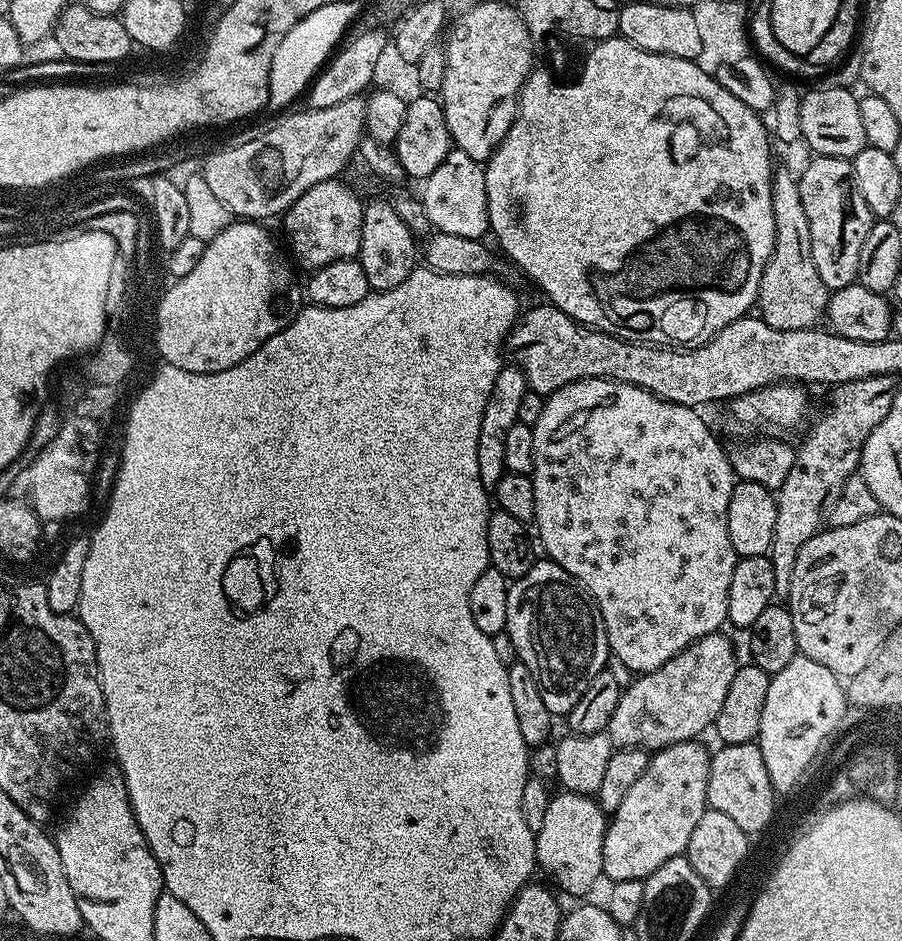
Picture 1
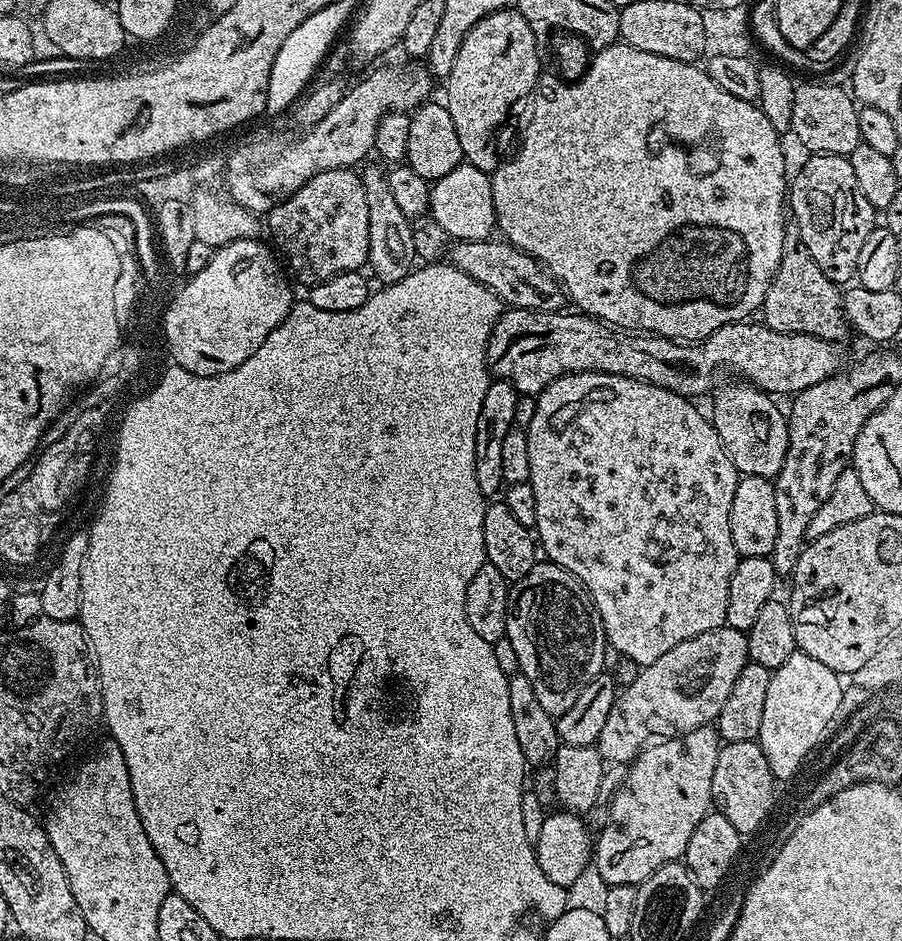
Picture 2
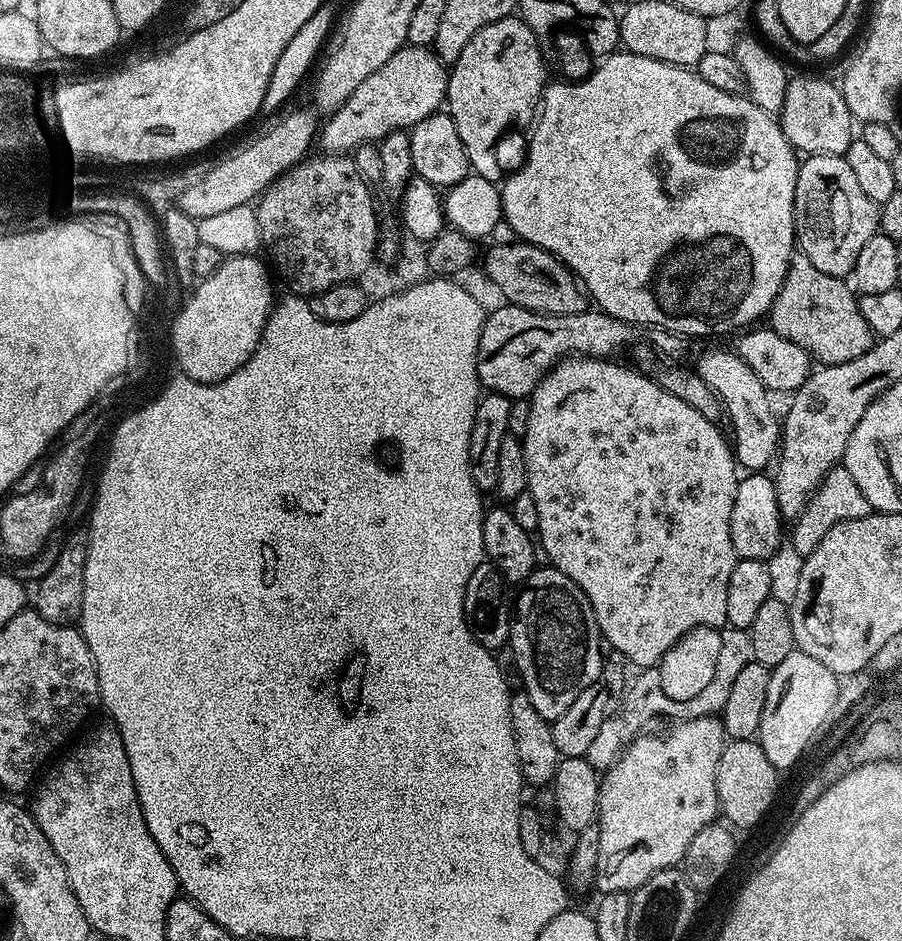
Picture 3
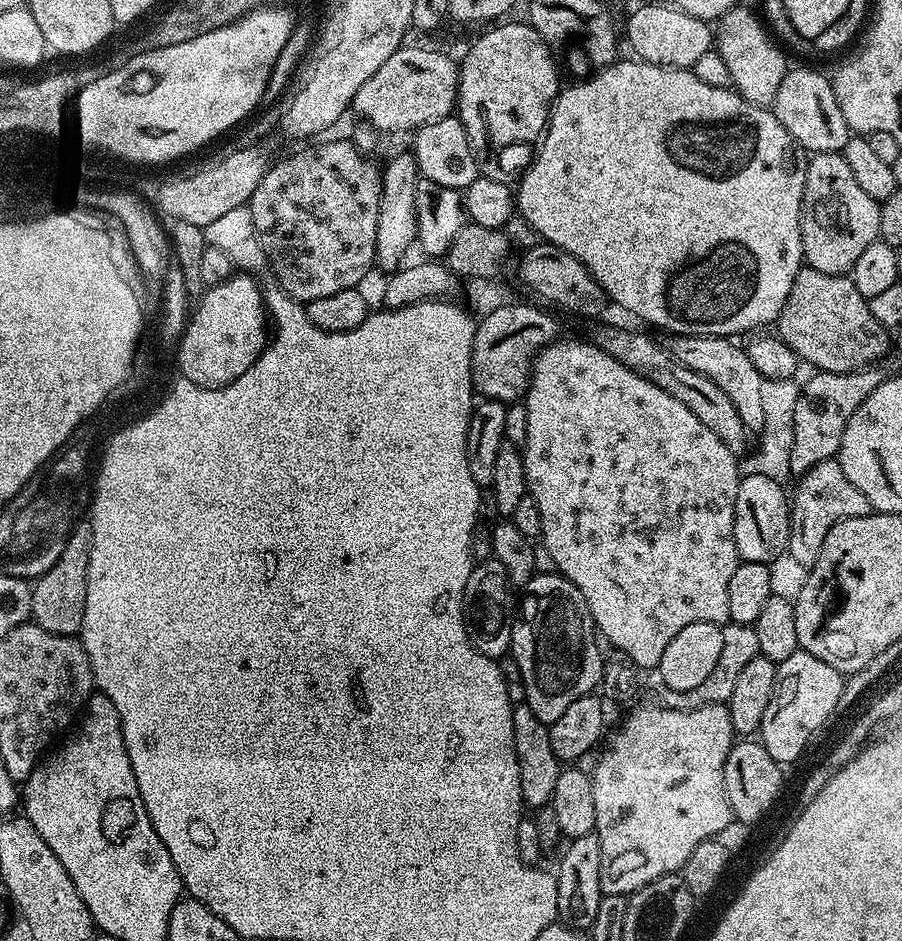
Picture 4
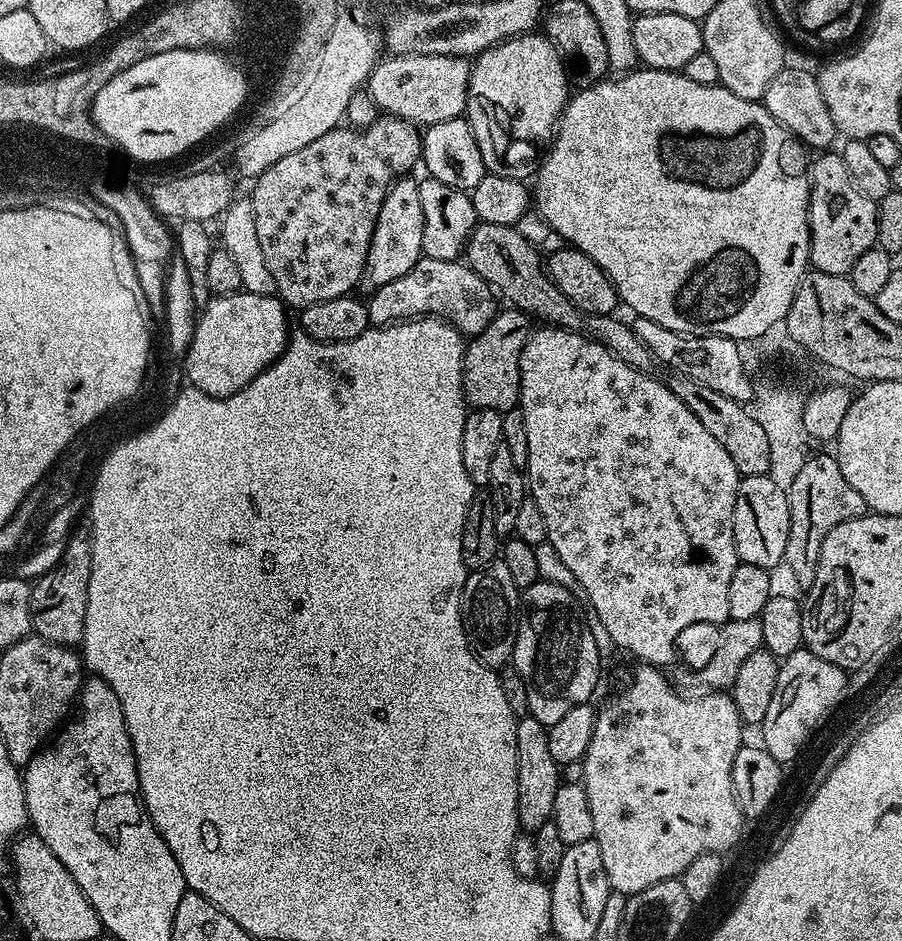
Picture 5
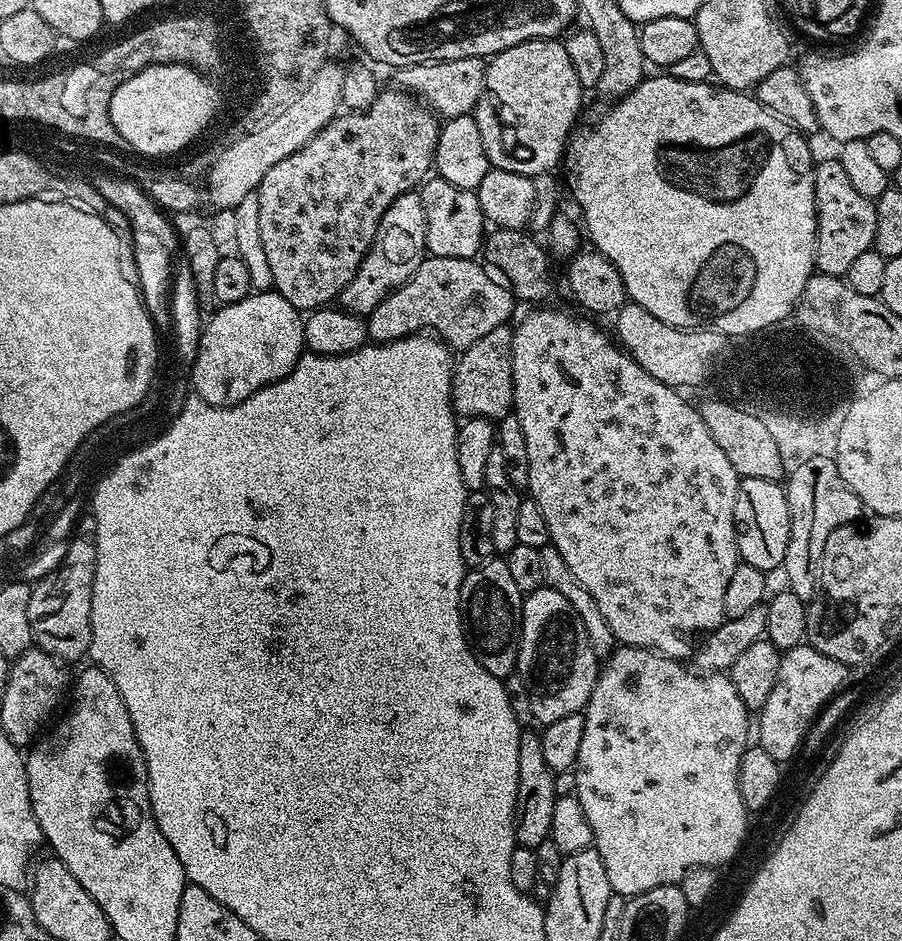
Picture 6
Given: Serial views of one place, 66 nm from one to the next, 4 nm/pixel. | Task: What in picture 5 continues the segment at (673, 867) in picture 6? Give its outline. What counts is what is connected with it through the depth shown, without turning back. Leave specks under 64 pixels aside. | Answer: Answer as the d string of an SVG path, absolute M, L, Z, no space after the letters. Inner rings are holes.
M641 663L639 667L640 669L632 672L630 676L636 684L636 690L632 690L632 694L626 694L630 686L625 683L615 693L615 696L610 697L604 705L599 705L594 722L594 738L590 738L590 746L583 758L583 785L586 798L590 802L590 814L594 814L594 838L598 842L598 850L602 850L602 866L606 866L606 878L609 885L615 891L625 894L641 892L663 880L675 880L683 876L686 866L690 866L694 858L704 853L704 848L723 848L729 841L732 841L739 820L737 819L737 806L732 802L732 795L729 792L730 770L738 750L742 747L743 740L740 739L744 736L743 730L745 731L731 695L720 690L712 690L707 694L700 694L704 696L698 697L697 700L683 700L668 685L668 680L660 673L663 671L659 667L645 663Z

